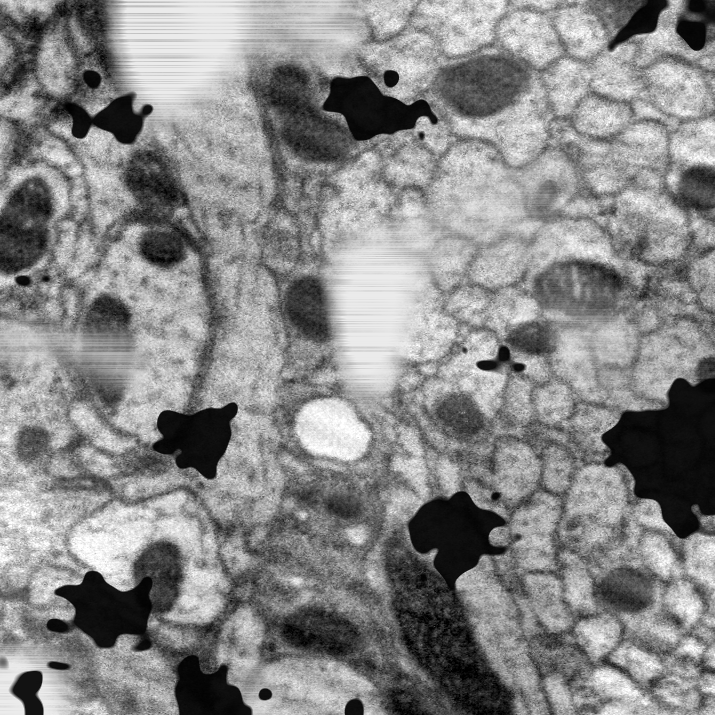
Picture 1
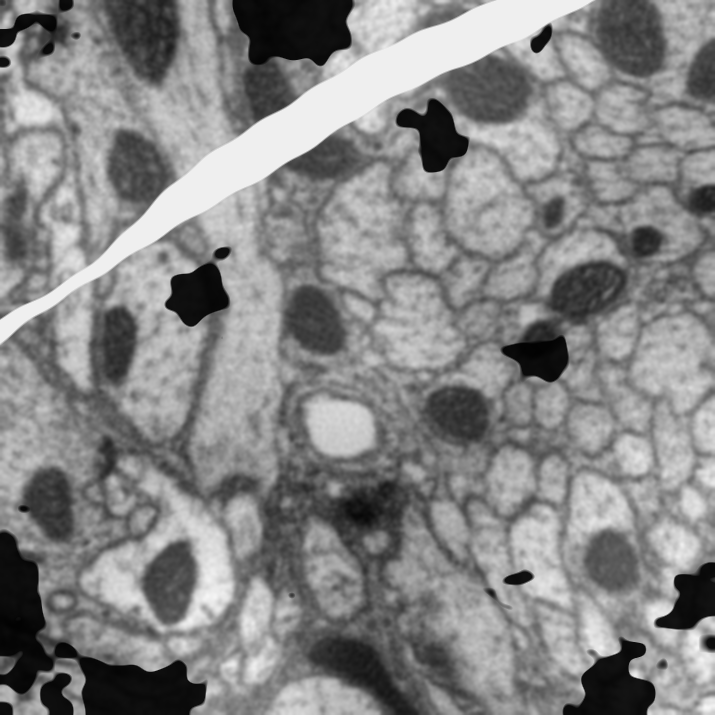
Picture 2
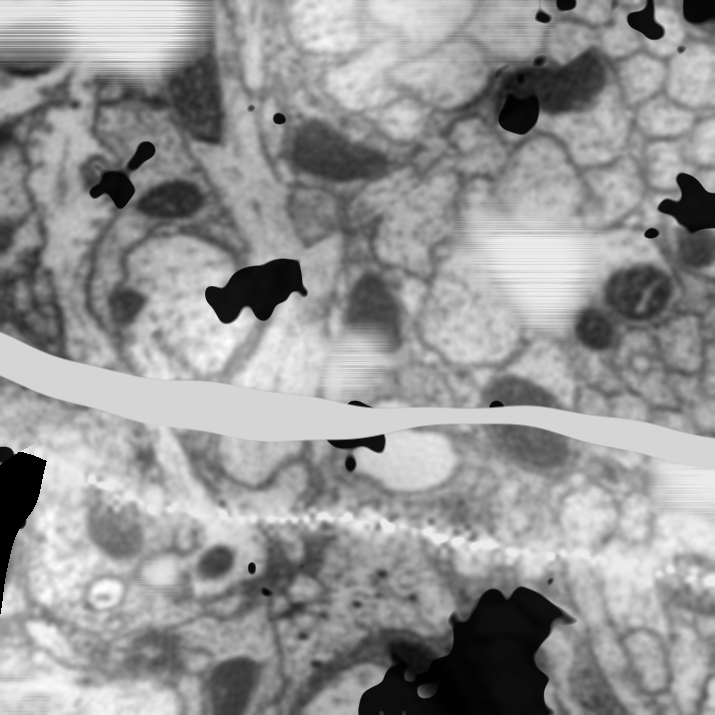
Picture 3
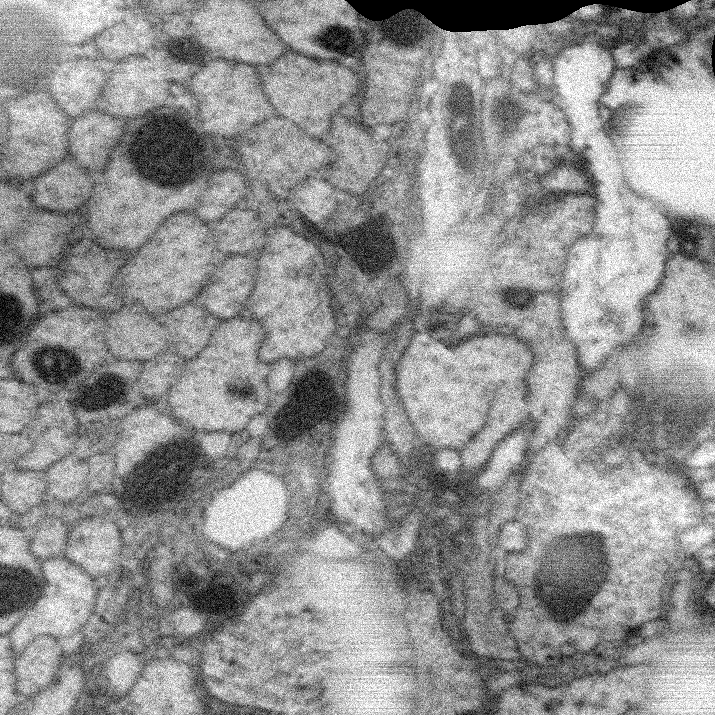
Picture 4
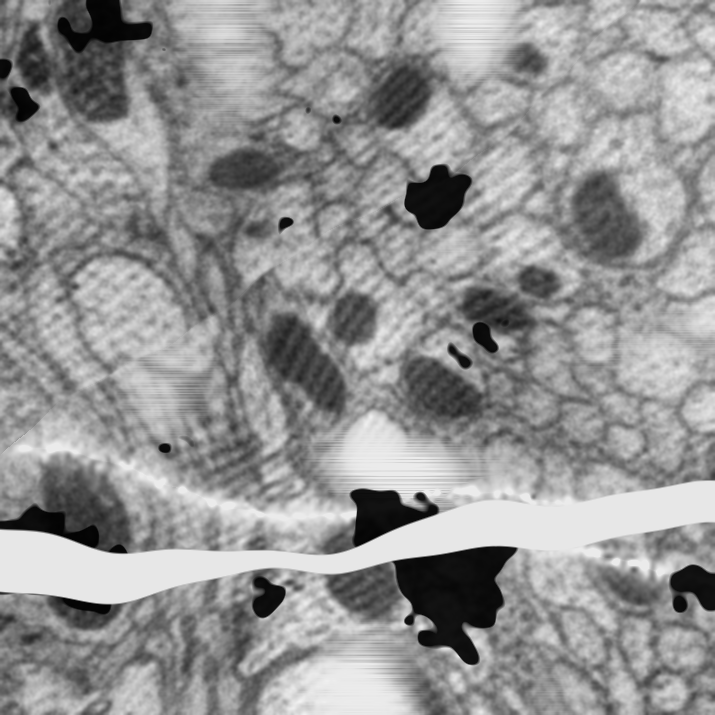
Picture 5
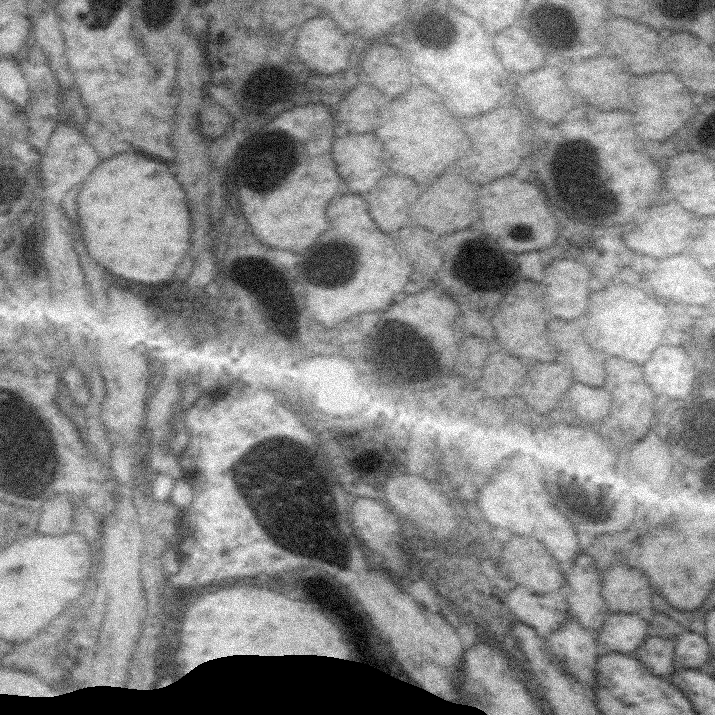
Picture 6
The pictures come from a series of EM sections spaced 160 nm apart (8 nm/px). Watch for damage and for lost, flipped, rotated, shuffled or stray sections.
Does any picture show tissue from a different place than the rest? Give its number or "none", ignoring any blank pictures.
none

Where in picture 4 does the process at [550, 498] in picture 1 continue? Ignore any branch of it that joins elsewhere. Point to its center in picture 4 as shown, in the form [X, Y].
[68, 596]

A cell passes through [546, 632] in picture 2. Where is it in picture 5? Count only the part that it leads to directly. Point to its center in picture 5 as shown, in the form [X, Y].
[581, 635]

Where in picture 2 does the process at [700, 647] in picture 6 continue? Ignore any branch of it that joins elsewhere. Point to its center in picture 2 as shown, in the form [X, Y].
[712, 713]

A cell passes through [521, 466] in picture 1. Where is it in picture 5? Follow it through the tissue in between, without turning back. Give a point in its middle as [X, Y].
[508, 468]

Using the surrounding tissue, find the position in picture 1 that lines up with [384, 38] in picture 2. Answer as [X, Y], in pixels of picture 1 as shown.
[405, 86]

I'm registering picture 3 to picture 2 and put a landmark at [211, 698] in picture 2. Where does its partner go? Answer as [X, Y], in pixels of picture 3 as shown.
[259, 665]

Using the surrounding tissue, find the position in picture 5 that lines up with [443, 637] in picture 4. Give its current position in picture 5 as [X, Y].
[208, 596]

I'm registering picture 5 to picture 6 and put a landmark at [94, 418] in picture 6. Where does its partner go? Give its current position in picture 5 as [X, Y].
[172, 504]

